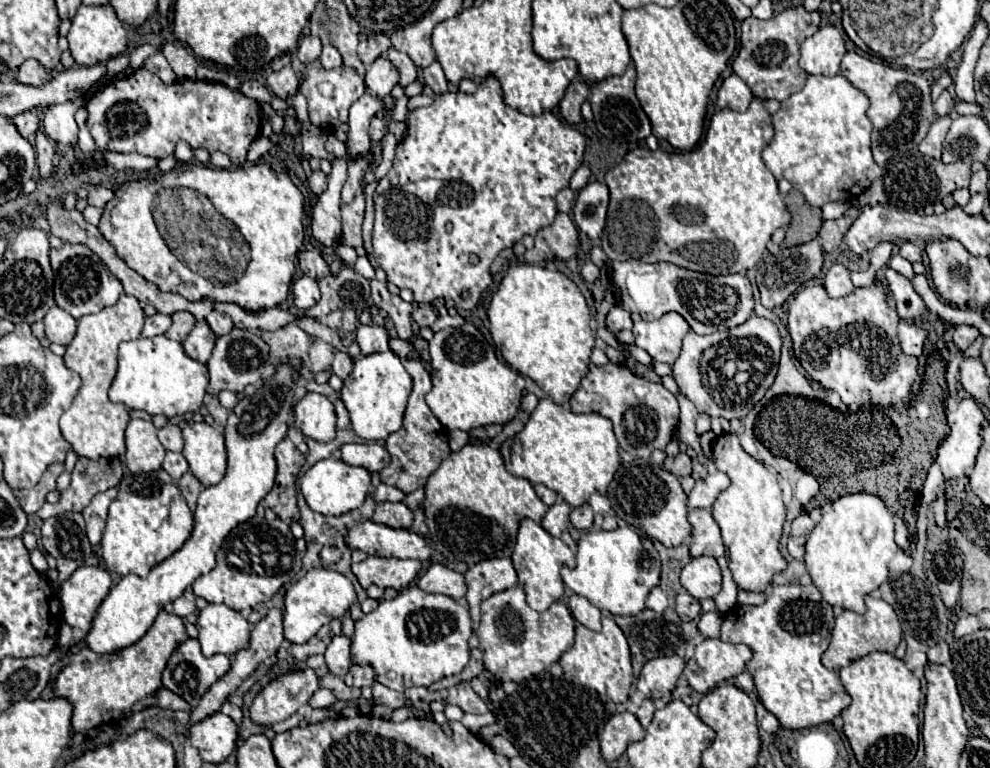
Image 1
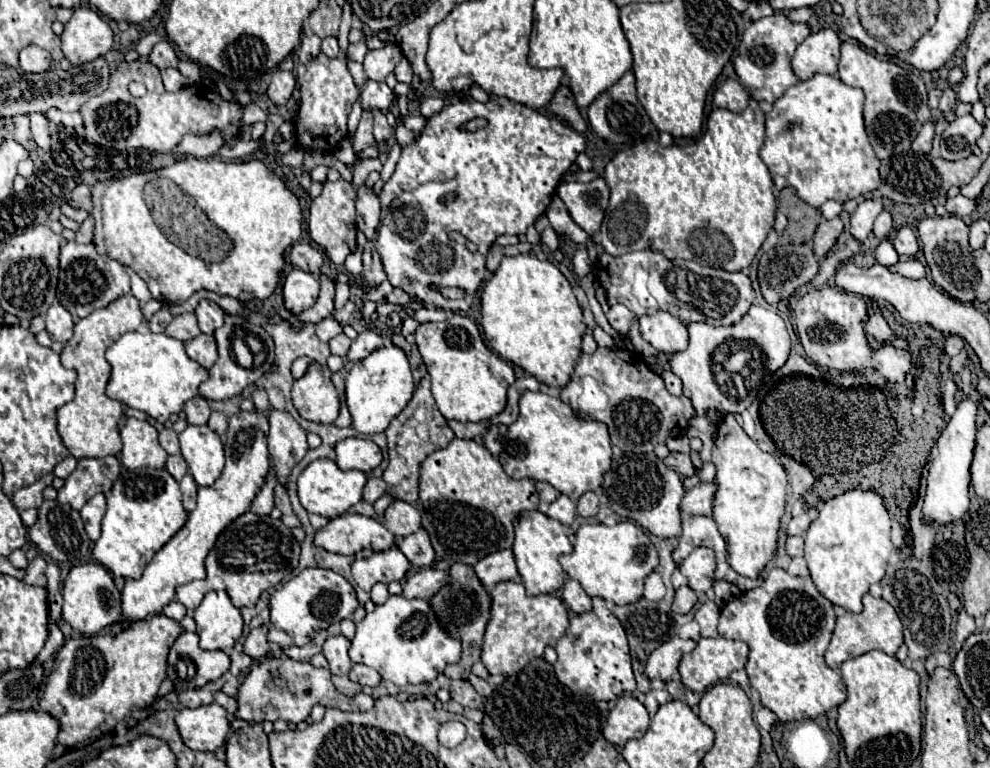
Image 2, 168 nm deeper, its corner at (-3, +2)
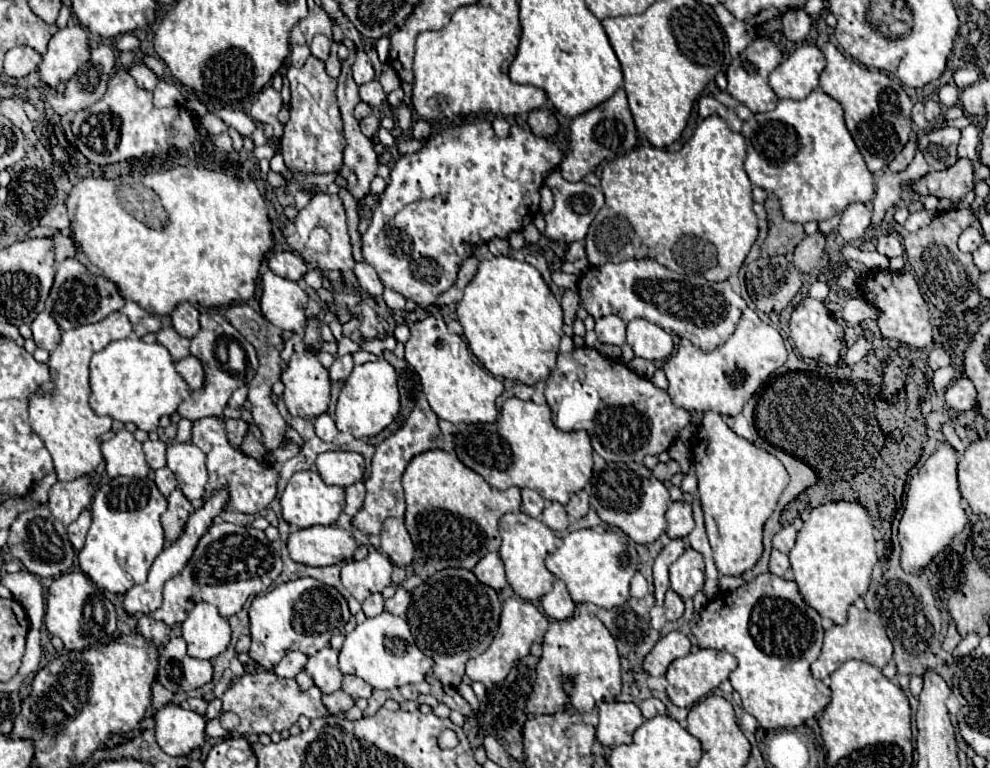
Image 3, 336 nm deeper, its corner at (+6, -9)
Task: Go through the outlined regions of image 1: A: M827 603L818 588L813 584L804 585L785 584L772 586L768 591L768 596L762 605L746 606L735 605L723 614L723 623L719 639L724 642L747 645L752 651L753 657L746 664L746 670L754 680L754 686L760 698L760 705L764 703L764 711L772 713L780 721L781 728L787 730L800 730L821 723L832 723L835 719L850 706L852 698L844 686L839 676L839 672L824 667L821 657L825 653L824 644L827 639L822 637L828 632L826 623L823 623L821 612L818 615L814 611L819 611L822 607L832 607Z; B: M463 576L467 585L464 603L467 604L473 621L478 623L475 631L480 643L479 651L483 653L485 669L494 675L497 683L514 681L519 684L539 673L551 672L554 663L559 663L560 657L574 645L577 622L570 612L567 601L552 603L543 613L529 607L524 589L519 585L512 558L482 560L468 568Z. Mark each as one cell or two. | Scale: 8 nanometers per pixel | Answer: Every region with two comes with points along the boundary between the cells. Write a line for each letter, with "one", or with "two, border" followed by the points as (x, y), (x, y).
A: one
B: two, border (518, 585), (515, 584), (490, 594), (480, 604), (479, 622)

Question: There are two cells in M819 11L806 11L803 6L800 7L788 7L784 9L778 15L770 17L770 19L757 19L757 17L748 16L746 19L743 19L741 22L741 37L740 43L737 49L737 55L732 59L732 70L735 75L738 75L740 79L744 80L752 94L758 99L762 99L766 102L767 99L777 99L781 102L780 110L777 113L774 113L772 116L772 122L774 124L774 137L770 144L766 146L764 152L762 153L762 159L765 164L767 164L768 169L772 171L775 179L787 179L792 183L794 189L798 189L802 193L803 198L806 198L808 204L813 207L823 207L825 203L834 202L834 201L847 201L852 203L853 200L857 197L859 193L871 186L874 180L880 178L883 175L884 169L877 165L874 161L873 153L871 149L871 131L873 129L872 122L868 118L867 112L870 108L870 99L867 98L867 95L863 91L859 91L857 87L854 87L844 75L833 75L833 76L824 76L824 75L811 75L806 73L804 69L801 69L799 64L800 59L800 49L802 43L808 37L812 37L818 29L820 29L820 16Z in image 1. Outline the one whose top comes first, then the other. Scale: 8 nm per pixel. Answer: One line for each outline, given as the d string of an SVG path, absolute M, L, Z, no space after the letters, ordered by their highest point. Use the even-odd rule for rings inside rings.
M803 6L788 7L770 19L748 16L741 22L741 37L737 55L732 59L732 70L744 80L752 94L767 99L785 101L804 87L809 73L799 64L802 43L820 29L819 11L806 11Z
M808 75L800 91L781 102L780 110L772 116L774 137L762 153L762 159L772 171L775 179L787 179L794 189L798 189L813 207L823 207L825 203L847 201L852 203L859 193L871 186L883 175L884 169L874 161L871 149L872 122L867 112L870 99L863 91L854 87L844 75Z

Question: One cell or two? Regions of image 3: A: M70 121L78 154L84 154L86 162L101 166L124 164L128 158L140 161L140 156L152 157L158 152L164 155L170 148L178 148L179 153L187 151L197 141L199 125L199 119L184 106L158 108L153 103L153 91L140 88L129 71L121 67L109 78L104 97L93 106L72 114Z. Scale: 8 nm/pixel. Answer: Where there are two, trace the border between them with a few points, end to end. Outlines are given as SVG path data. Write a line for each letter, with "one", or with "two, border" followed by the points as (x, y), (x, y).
A: one

